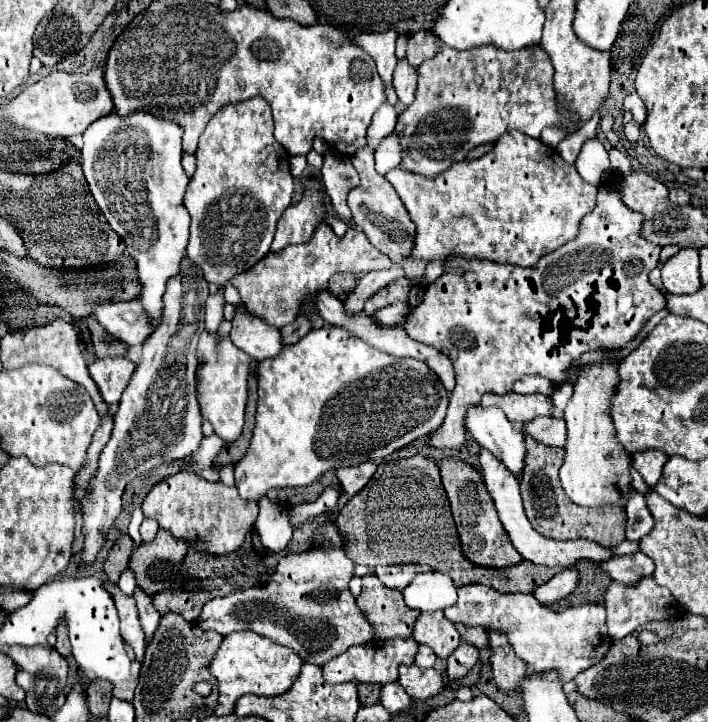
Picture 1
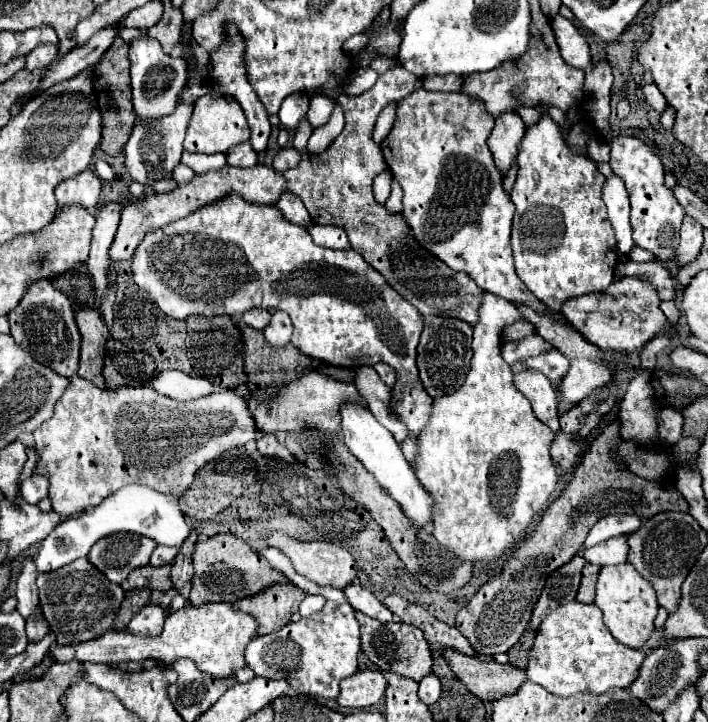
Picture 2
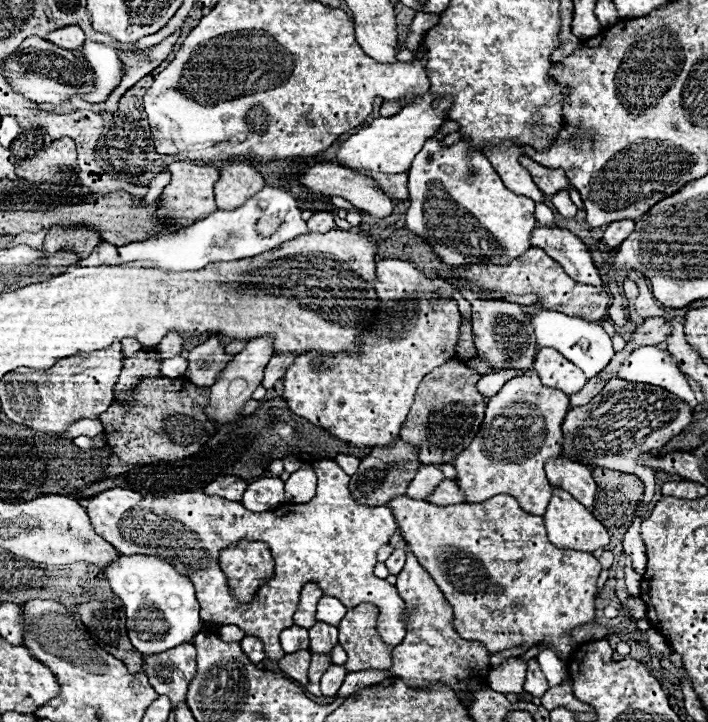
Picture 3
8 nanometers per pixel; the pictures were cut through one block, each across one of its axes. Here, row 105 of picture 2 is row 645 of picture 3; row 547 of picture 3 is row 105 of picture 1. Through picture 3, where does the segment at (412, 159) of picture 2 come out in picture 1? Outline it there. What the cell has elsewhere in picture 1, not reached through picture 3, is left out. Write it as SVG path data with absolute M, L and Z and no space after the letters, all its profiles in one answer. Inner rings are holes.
M406 58L398 60L398 66L396 66L394 78L392 78L392 86L404 106L412 104L416 88L418 88L418 72L416 72L416 68L412 68L408 64Z

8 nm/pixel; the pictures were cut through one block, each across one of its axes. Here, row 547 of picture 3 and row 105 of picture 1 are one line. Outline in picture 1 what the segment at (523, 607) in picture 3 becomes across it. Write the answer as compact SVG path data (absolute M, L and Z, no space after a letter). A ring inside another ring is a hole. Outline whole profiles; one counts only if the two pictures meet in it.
M492 44L460 52L450 46L444 46L436 58L430 58L418 68L418 74L420 80L416 98L404 112L398 114L396 124L398 138L404 138L412 144L406 148L400 168L414 174L438 176L452 164L464 160L472 148L496 142L504 132L520 130L532 138L538 138L546 126L566 124L570 120L568 114L558 114L556 110L552 88L554 68L548 54L540 46L528 46L516 52L506 52Z

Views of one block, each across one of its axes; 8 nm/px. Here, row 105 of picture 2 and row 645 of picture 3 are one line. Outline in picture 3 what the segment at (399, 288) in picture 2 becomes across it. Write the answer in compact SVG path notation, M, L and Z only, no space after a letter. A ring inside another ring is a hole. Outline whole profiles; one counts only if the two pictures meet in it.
M360 604L356 608L350 608L348 614L338 624L340 630L340 646L346 650L346 670L348 672L360 672L360 670L390 670L392 668L392 650L382 642L378 636L378 616L380 610L374 604Z

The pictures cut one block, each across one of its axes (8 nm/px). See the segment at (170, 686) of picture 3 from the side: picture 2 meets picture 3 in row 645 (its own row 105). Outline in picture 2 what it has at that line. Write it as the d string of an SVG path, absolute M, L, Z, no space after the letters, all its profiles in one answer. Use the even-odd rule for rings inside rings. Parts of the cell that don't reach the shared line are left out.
M190 74L188 94L184 96L186 100L180 104L180 110L176 110L176 114L170 114L168 118L164 118L160 122L154 122L152 126L144 126L140 122L134 126L134 130L130 134L130 140L124 146L124 154L126 154L124 166L126 166L132 182L140 182L140 184L146 184L150 188L150 186L154 186L154 182L160 180L160 176L172 176L172 170L180 164L180 156L182 156L182 150L184 150L182 142L184 142L188 120L192 116L192 106L196 102L196 98L204 96L206 92L208 92L206 78Z

